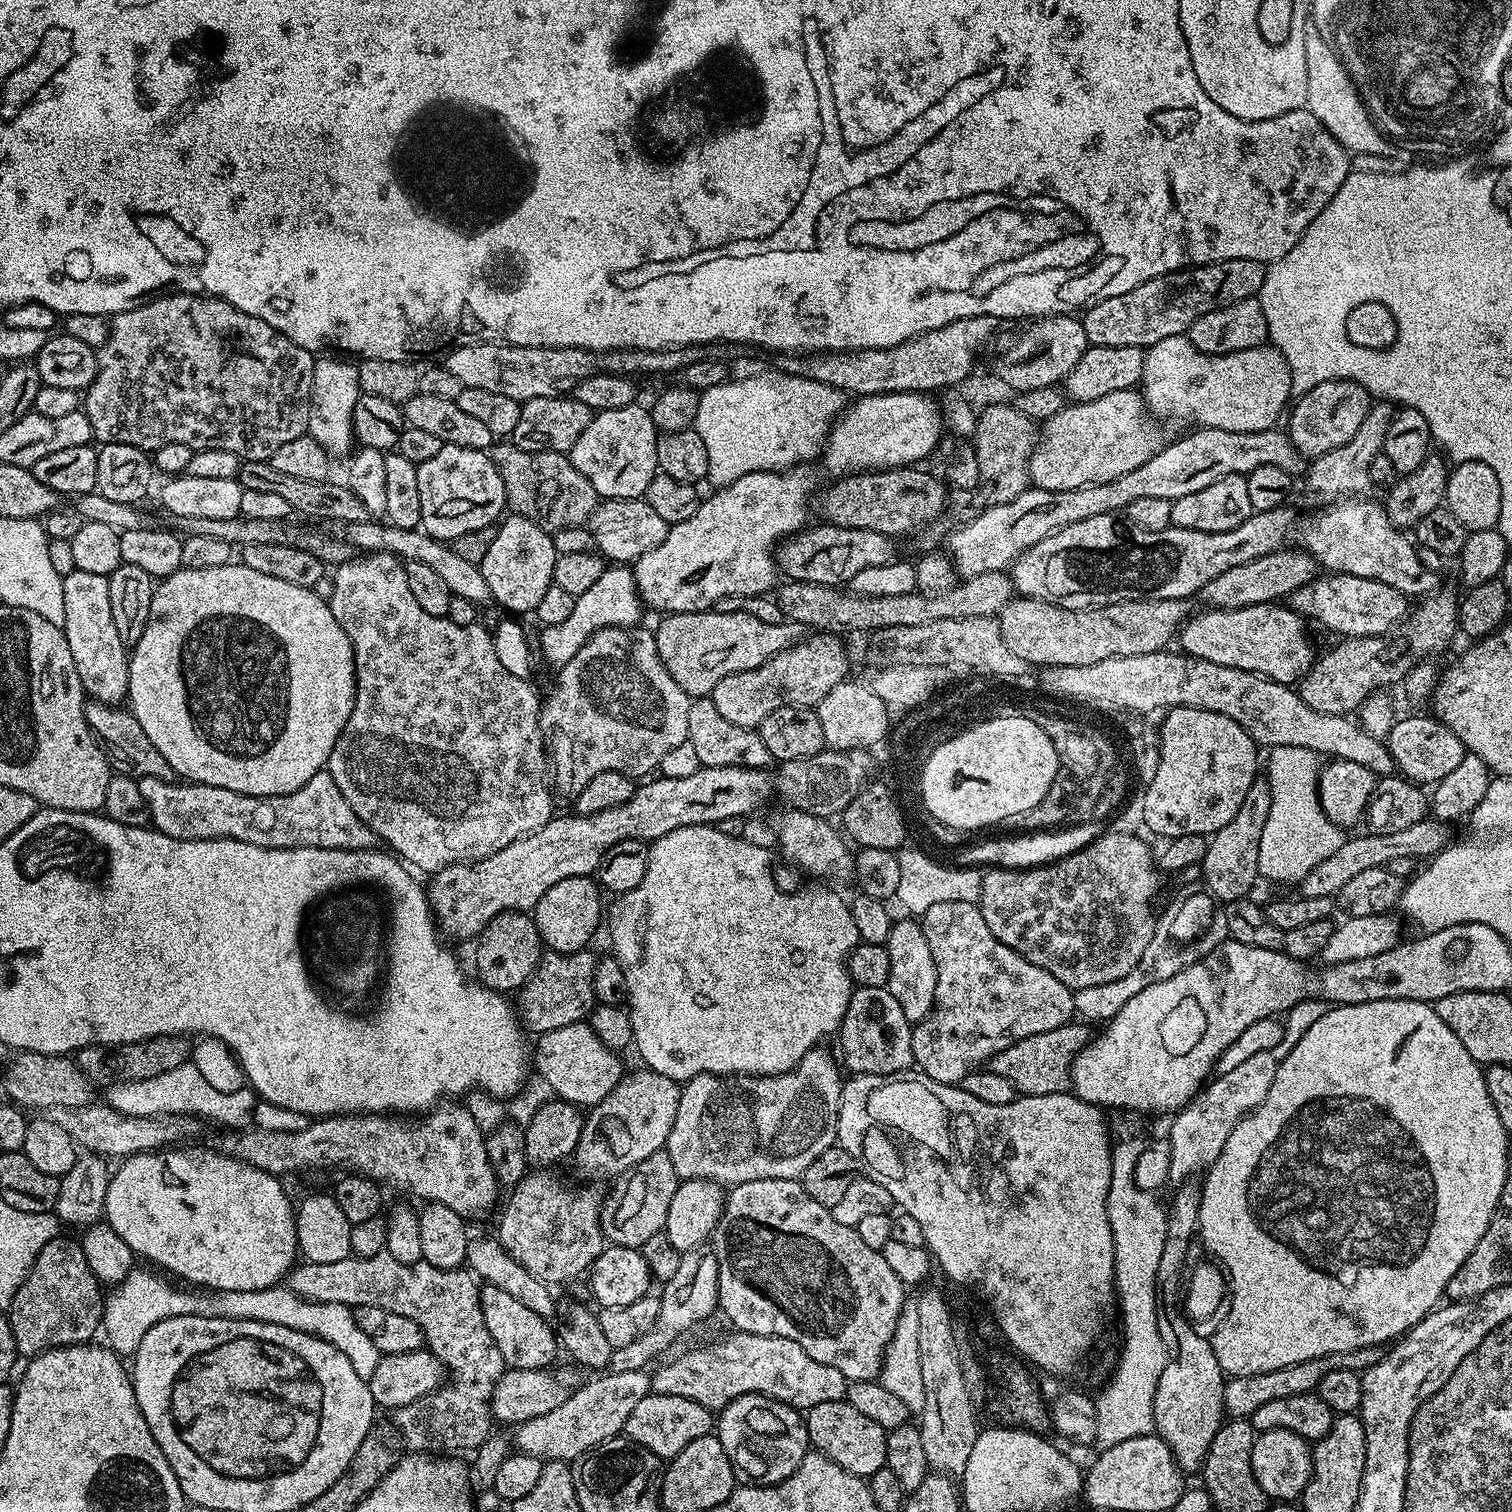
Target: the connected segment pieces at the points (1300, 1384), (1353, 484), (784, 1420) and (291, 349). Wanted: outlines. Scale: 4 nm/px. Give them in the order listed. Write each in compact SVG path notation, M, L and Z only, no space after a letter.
M1379 1347L1359 1348L1322 1358L1310 1358L1306 1362L1294 1362L1294 1366L1282 1366L1282 1370L1270 1370L1266 1374L1233 1376L1224 1386L1224 1411L1232 1418L1251 1418L1254 1410L1266 1406L1266 1402L1274 1402L1278 1398L1294 1398L1294 1394L1316 1392L1322 1378L1326 1378L1326 1374L1330 1374L1330 1370L1354 1370L1363 1373L1365 1368L1378 1363L1381 1355Z
M1388 402L1373 403L1368 416L1358 426L1354 438L1346 442L1346 446L1338 446L1338 450L1330 450L1326 454L1315 457L1307 465L1306 477L1308 476L1308 496L1320 506L1335 502L1341 498L1356 498L1370 488L1370 462L1384 450L1386 442L1386 430L1390 430L1390 422L1394 415L1394 408Z
M742 1394L719 1409L714 1435L722 1442L722 1450L726 1450L737 1473L741 1477L749 1476L752 1479L749 1481L760 1486L790 1478L810 1450L805 1417L789 1404L762 1394Z
M192 292L160 294L149 298L136 308L111 317L108 325L108 337L104 345L96 353L96 377L91 386L83 393L82 411L90 418L93 437L100 444L125 444L138 446L144 452L155 453L157 448L170 442L182 442L182 446L190 446L193 450L230 450L230 454L239 456L241 461L271 461L274 450L278 446L290 442L294 438L305 435L310 418L310 398L312 397L312 379L317 357L307 352L302 346L290 342L286 334L274 330L262 318L254 318L242 310L238 310L230 302L219 300L216 296L196 296Z

